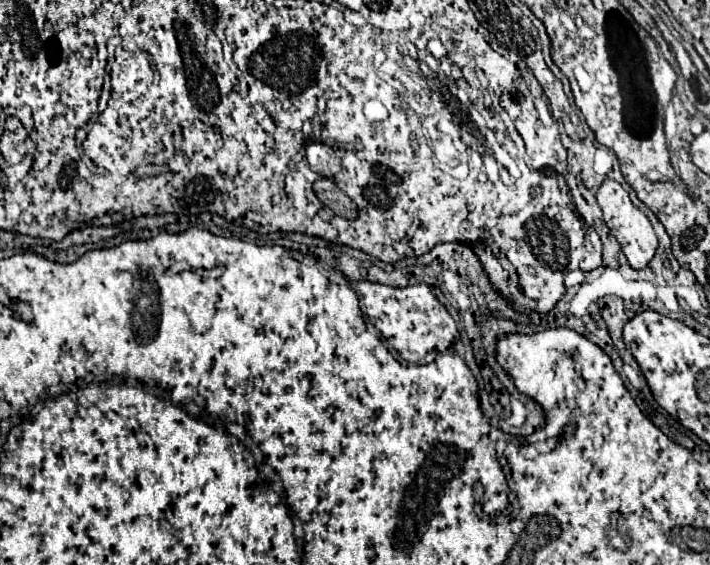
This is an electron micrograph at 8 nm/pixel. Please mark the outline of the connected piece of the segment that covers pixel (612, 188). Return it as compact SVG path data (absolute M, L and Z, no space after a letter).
M613 179L601 183L601 187L597 191L597 203L599 203L601 211L603 211L603 217L605 217L607 227L611 229L611 233L621 243L621 249L623 249L629 265L633 269L645 269L649 265L649 261L653 259L655 249L657 249L657 235L655 235L653 225L647 219L647 215L631 203L629 193L621 187L621 183L617 183Z

